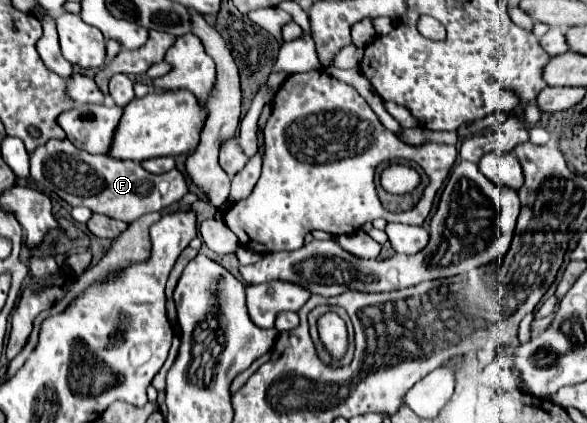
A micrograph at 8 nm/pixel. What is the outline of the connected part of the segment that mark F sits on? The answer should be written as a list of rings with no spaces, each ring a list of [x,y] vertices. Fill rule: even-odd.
[[[67,139],[47,141],[47,145],[41,145],[39,149],[35,149],[35,153],[31,153],[31,179],[39,183],[43,189],[57,193],[63,201],[71,205],[83,205],[93,213],[101,213],[125,223],[133,223],[145,213],[161,211],[171,203],[179,201],[187,193],[187,181],[177,169],[155,177],[135,161],[115,161],[113,157],[107,155],[83,153],[75,149],[75,145],[71,145]],[[161,179],[169,181],[167,195],[161,195],[159,189],[155,187],[155,183]],[[83,187],[91,191],[83,193],[81,191]]]

